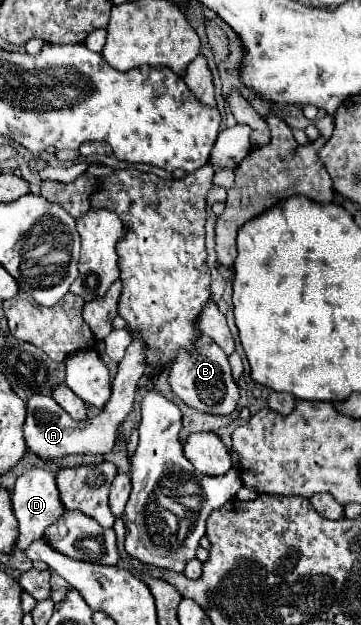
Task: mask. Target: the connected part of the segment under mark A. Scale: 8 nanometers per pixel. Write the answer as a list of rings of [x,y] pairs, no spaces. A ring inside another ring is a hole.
[[[132,338],[132,344],[126,350],[126,356],[118,364],[118,374],[112,382],[112,396],[108,404],[104,406],[102,414],[96,418],[88,418],[82,422],[76,422],[64,412],[52,396],[36,394],[28,398],[28,418],[24,422],[24,438],[26,444],[32,452],[36,452],[40,458],[58,458],[66,456],[72,452],[82,452],[82,454],[106,454],[114,448],[116,440],[116,430],[122,424],[122,420],[130,414],[132,404],[134,404],[134,392],[138,388],[138,380],[146,374],[144,366],[144,342],[140,338]]]

